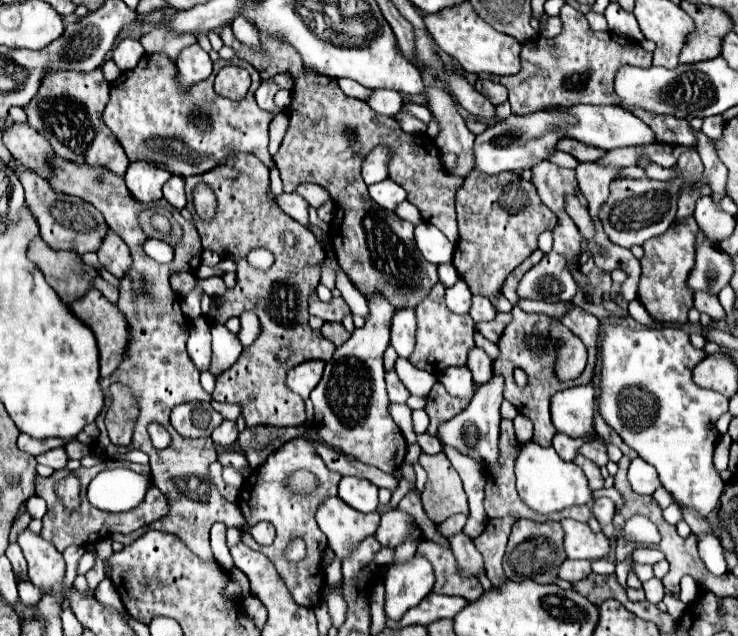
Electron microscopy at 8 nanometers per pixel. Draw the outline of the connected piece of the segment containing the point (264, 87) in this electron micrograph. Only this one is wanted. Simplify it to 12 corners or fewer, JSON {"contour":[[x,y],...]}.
{"contour":[[262,81],[256,101],[264,111],[276,117],[282,109],[274,103],[274,93],[280,87]]}

